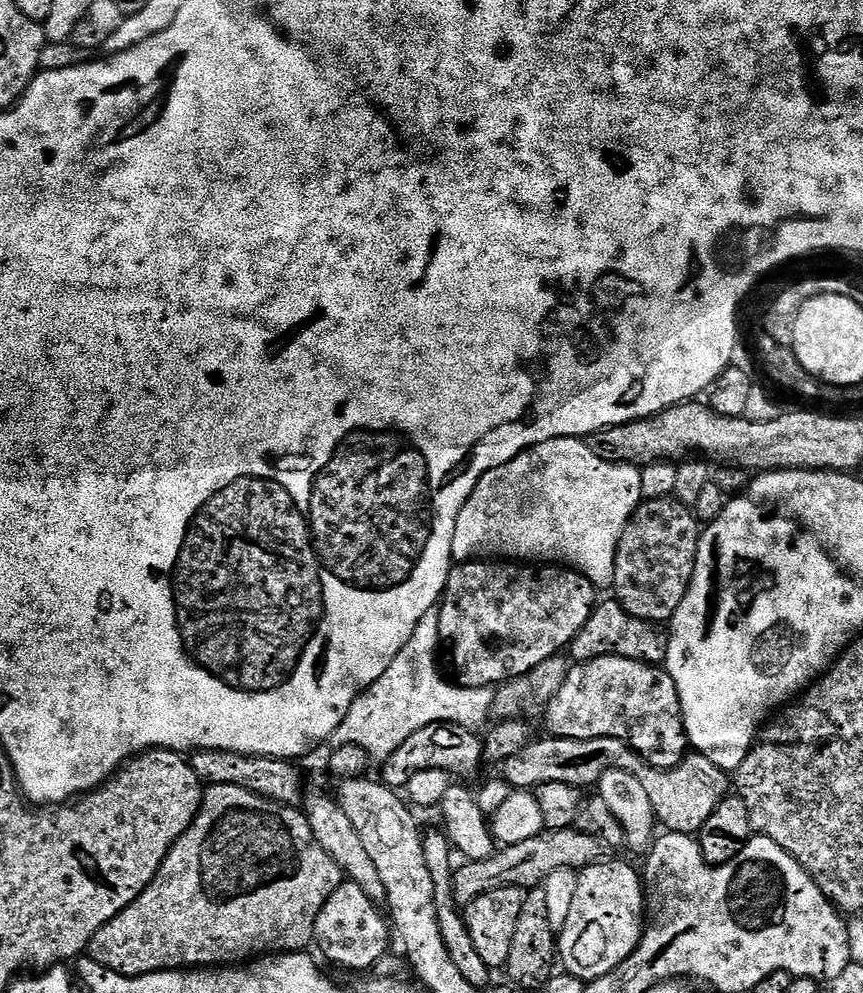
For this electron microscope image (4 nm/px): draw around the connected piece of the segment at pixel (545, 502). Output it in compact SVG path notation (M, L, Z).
M574 436L547 440L527 448L480 479L456 523L452 559L456 562L480 562L485 558L499 558L504 562L563 566L582 573L597 589L611 589L616 582L620 540L643 500L642 474L637 465L603 460L594 454L587 442Z

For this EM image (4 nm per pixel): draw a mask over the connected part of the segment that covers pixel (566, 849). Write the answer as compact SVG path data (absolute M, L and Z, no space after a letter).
M579 827L553 828L540 832L534 838L526 838L526 842L505 844L485 860L468 860L457 867L452 881L454 898L459 905L473 904L478 898L503 888L522 888L531 890L543 886L558 870L567 868L588 868L600 863L606 848L601 837L593 836Z

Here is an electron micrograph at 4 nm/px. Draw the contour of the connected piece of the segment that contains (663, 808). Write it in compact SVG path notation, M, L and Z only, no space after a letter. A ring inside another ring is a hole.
M607 736L606 738L590 738L589 740L575 740L574 738L547 738L548 740L533 739L532 742L520 750L516 756L504 760L502 764L502 774L505 779L513 785L516 790L535 790L550 782L562 782L563 784L584 784L599 785L601 778L612 768L624 769L632 772L641 780L650 796L650 802L656 811L656 819L667 831L687 832L689 834L699 833L703 825L707 822L716 807L729 795L730 776L717 766L715 759L708 754L689 754L684 757L684 761L673 768L654 768L647 763L639 751L630 747L629 741L619 740L617 736Z

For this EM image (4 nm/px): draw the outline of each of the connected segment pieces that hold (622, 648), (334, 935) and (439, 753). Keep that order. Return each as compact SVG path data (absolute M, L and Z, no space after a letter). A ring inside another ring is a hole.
M611 598L597 603L594 614L586 626L578 632L570 645L570 656L573 661L583 662L602 658L603 656L621 656L631 660L641 660L644 664L663 665L668 658L669 633L664 632L659 623L643 620L627 612L619 599Z
M345 882L340 885L338 890L334 890L334 894L330 894L326 906L322 906L322 914L318 914L316 935L319 943L324 943L325 954L328 955L334 963L341 964L344 968L366 968L362 970L372 970L375 969L372 967L387 954L390 924L386 919L385 913L383 916L376 908L379 908L377 901L369 898L366 890L360 884Z
M454 722L431 724L410 734L410 738L406 738L406 742L402 742L402 746L383 761L382 780L389 786L406 786L410 778L422 774L422 770L442 770L449 774L472 772L484 759L484 741L479 731Z

